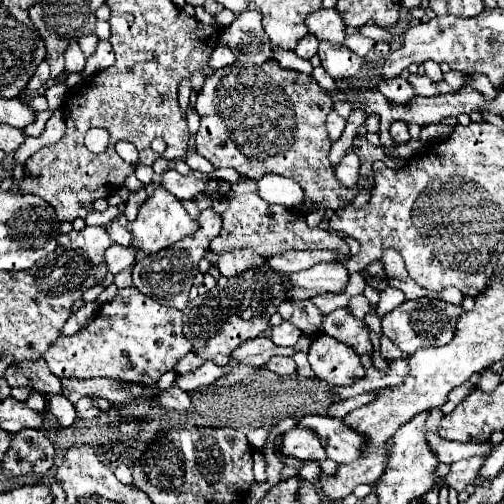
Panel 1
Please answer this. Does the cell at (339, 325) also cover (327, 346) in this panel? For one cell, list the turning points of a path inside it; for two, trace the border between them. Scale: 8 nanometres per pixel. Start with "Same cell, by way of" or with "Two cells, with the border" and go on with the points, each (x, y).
Two cells, with the border (322, 334), (330, 335), (342, 341), (345, 345), (349, 345), (360, 356)

